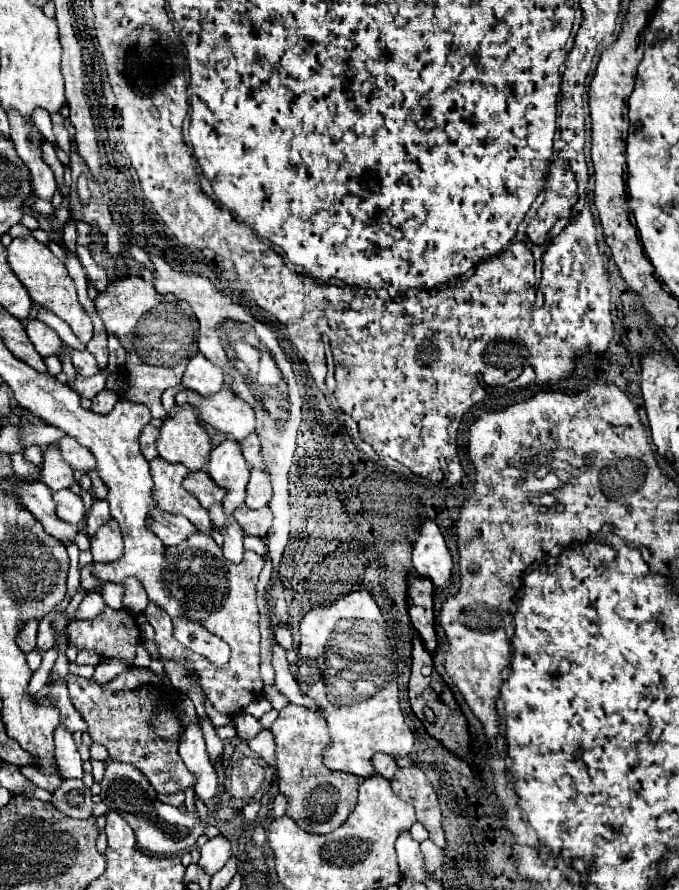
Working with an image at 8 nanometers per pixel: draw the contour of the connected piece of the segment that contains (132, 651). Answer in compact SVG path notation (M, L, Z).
M106 607L96 619L92 621L70 621L68 625L68 641L78 651L88 649L94 651L100 659L118 659L126 665L134 665L136 659L136 647L140 643L140 627L136 623L136 617L130 615L126 609L110 609Z

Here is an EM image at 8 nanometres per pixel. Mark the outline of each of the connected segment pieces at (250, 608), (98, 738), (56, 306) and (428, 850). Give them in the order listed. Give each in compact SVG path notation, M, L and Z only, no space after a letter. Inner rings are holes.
M202 531L192 533L182 545L166 547L166 577L170 577L170 593L178 597L186 617L204 625L210 633L220 637L230 645L230 661L218 669L214 663L206 661L198 653L192 653L184 645L178 645L172 635L172 621L170 617L158 609L152 601L148 603L144 617L154 627L158 643L158 653L162 659L176 659L176 661L190 661L194 673L200 677L200 685L206 691L208 701L216 711L222 715L234 715L240 709L248 707L256 697L262 695L262 679L258 673L260 667L260 611L256 605L256 583L260 571L266 563L262 555L254 551L246 551L240 565L234 565L224 559L222 549L214 541L212 535L204 535Z
M130 667L106 685L98 685L92 679L82 679L78 675L70 675L66 679L66 685L70 689L70 699L74 707L78 709L78 713L88 725L88 735L92 743L104 745L110 753L110 759L138 767L158 793L174 795L194 787L196 775L186 769L182 757L178 755L178 745L180 745L182 731L190 723L200 723L200 717L194 709L192 699L186 693L174 689L166 673L162 679L150 667ZM158 705L170 705L176 711L178 721L182 725L182 731L178 733L178 737L160 739L154 733L154 727L150 721Z
M18 237L18 239L12 239L10 247L6 247L6 253L8 253L10 269L20 279L20 283L26 287L32 301L56 313L60 319L64 319L70 325L70 329L80 339L80 343L88 343L92 339L92 319L80 305L74 281L68 275L64 263L50 251L50 247L36 241L34 237Z
M426 839L422 845L422 857L426 861L426 871L428 873L434 873L438 867L442 867L446 863L446 855L444 855L444 849L440 849L438 845L434 845L430 839Z

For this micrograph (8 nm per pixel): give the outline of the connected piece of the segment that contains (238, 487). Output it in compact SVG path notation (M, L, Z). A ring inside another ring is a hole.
M226 439L210 451L208 475L220 489L226 491L222 507L230 517L238 507L244 505L246 483L250 477L250 467L244 461L242 449L234 439Z

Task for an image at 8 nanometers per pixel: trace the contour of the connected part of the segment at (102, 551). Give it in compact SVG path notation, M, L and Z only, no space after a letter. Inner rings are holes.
M114 519L96 531L96 535L90 539L90 551L94 555L94 563L112 563L122 557L122 533Z

